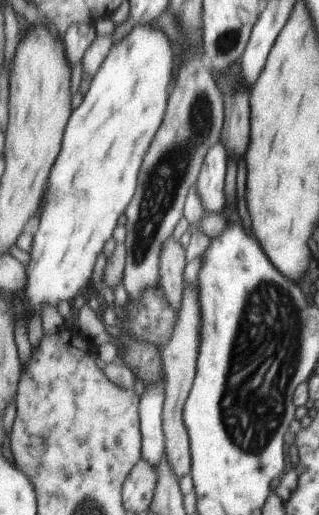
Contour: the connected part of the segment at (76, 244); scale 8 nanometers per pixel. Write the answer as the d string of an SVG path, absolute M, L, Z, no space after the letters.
M152 22L137 24L128 36L113 43L106 60L94 75L82 102L73 110L63 140L63 150L56 159L45 192L44 214L34 238L32 262L28 270L26 298L42 312L42 306L58 306L64 298L74 298L90 284L98 256L112 238L120 216L125 214L139 186L139 172L144 157L162 126L170 84L174 84L174 46L160 27Z

